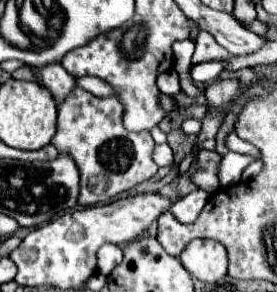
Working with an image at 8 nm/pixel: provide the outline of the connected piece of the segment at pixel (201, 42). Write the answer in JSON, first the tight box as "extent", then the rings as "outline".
{"extent":[191,32,229,66],"outline":[[[199,32],[197,40],[195,40],[197,48],[195,48],[195,54],[191,58],[191,66],[195,64],[201,64],[201,62],[211,62],[211,60],[227,60],[229,58],[229,52],[223,50],[215,38],[211,38],[211,34],[207,32]]]}

